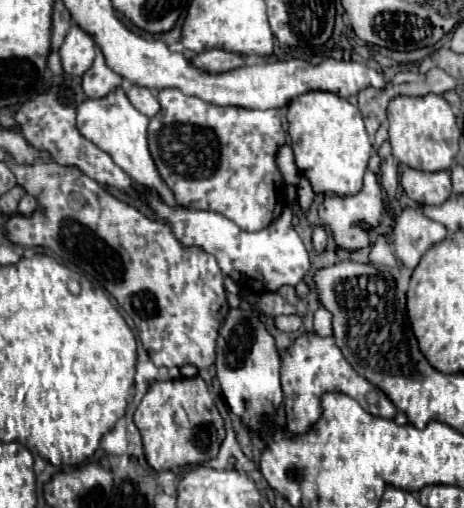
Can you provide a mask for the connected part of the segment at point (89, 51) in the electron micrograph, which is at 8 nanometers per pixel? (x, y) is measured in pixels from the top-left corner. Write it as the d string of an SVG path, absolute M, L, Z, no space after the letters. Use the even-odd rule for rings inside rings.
M72 26L70 34L66 36L64 44L58 50L60 58L62 58L62 66L66 74L74 74L74 76L82 76L94 62L96 56L96 42L94 38L84 32L80 26Z

